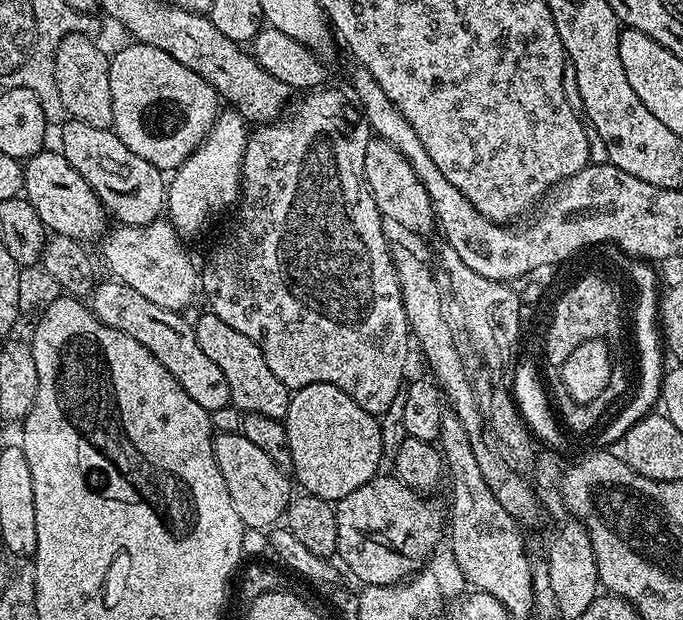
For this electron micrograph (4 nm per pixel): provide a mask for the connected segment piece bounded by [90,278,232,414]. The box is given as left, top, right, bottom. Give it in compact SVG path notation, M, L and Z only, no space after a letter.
M108 278L108 281L97 283L90 293L90 307L92 313L106 326L114 330L129 332L135 340L142 342L170 374L210 414L217 414L224 407L232 404L230 398L230 385L226 382L226 377L222 375L222 370L218 370L217 364L203 352L202 346L198 346L196 329L191 319L187 320L184 314L174 310L166 310L155 302L149 302L138 294L138 290L126 286L122 281L115 278Z

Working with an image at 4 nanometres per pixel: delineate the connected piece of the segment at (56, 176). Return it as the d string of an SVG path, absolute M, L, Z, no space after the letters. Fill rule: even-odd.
M45 150L26 161L23 195L30 206L38 210L38 218L42 218L49 233L89 242L99 241L109 231L110 217L98 194L94 194L90 182L86 182L86 178L82 178L82 174L78 174L70 162L66 162L63 152L59 150Z

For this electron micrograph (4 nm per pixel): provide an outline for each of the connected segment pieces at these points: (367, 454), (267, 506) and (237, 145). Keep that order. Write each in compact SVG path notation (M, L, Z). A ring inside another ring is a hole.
M311 384L305 388L297 388L291 393L288 402L288 412L283 418L286 438L290 446L290 458L292 459L291 471L294 480L300 484L309 496L317 496L323 500L338 502L346 498L346 494L354 494L358 486L370 482L373 476L381 471L380 462L385 459L382 446L382 434L380 433L380 421L371 416L350 394L338 390L333 384Z
M239 431L224 432L221 436L219 433L212 445L218 470L222 470L226 490L230 490L234 510L238 513L238 518L242 518L245 528L271 529L279 521L276 519L279 516L281 519L287 513L288 503L294 495L294 484L289 473L270 462L270 457L263 450L258 450L258 446L250 442L250 438L240 435Z
M221 111L198 150L171 173L166 184L166 210L179 231L196 232L211 216L231 209L239 201L240 171L249 135L249 125L239 112Z

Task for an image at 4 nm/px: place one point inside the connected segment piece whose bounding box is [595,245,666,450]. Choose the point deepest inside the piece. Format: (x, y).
(647, 330)

